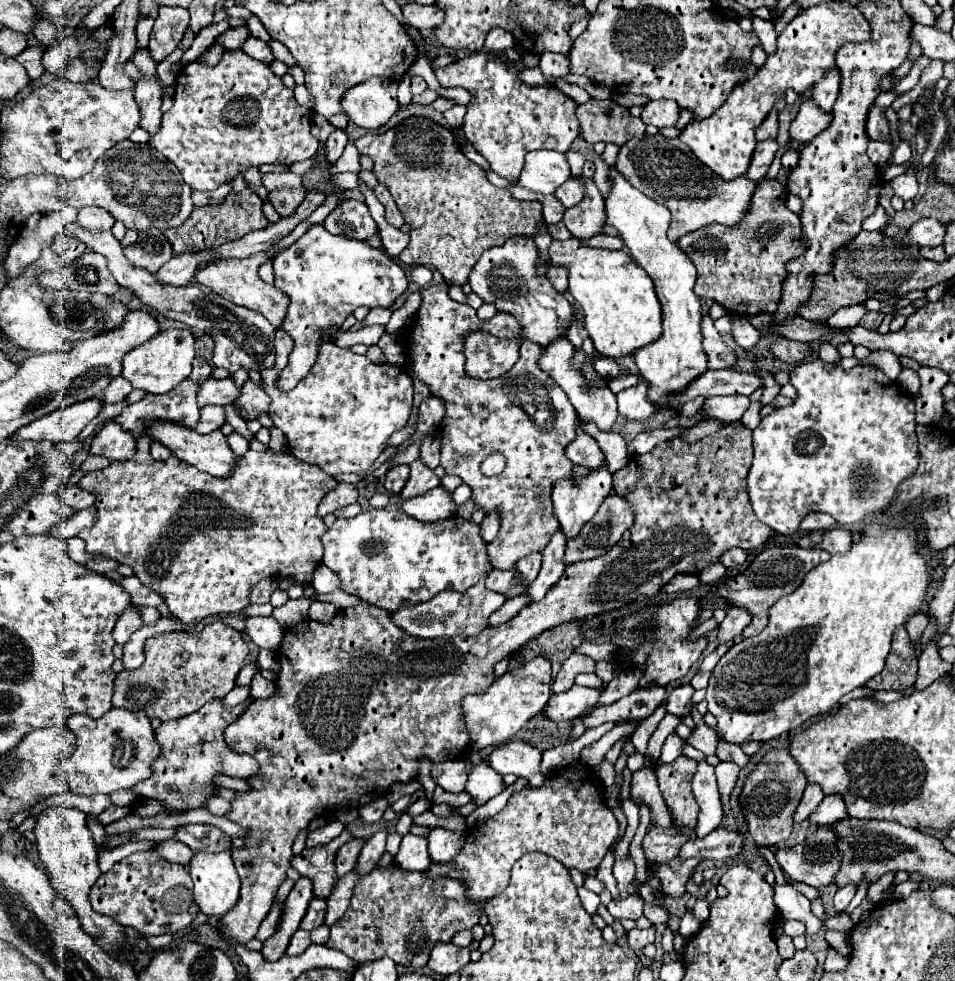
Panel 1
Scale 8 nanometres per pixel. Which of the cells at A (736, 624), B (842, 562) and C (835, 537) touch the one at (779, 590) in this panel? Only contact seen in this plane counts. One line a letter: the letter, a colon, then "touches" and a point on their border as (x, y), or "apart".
A: touches (747, 611)
B: touches (785, 596)
C: touches (825, 550)

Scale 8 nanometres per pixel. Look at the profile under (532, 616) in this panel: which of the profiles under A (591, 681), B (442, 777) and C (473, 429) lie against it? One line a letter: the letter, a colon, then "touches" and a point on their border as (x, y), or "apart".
A: apart
B: touches (451, 760)
C: apart

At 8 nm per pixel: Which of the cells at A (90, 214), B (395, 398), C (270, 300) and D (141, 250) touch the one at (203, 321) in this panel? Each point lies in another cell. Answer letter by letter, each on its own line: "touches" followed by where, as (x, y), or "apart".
A: touches (91, 230)
B: touches (275, 353)
C: touches (244, 307)
D: touches (135, 264)

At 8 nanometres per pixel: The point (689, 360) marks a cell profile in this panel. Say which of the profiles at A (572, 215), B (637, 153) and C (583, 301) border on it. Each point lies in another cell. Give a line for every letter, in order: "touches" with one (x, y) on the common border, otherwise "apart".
A: touches (605, 211)
B: touches (651, 199)
C: touches (658, 300)

